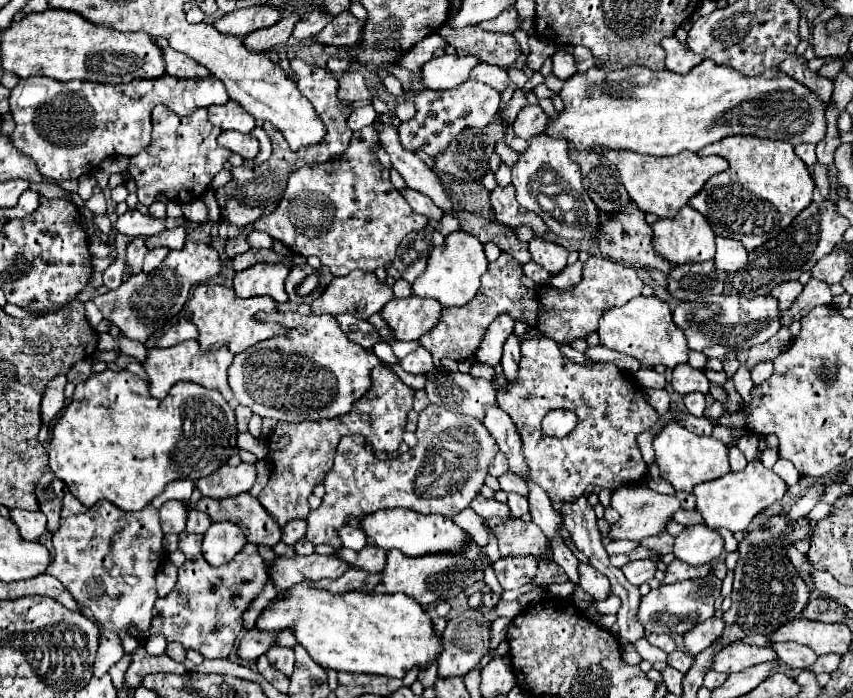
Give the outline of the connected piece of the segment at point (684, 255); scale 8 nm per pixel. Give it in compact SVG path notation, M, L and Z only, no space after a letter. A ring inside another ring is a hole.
M683 206L683 210L675 214L675 218L661 218L653 224L653 246L663 258L673 264L695 264L711 260L715 256L715 234L703 214L699 214L691 206Z

